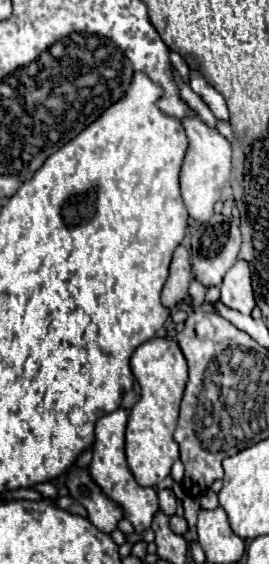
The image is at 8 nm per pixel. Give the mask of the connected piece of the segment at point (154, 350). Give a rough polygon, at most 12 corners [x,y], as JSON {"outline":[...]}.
{"outline":[[178,342],[140,344],[130,366],[142,396],[126,458],[140,486],[178,460],[172,434],[188,366]]}

